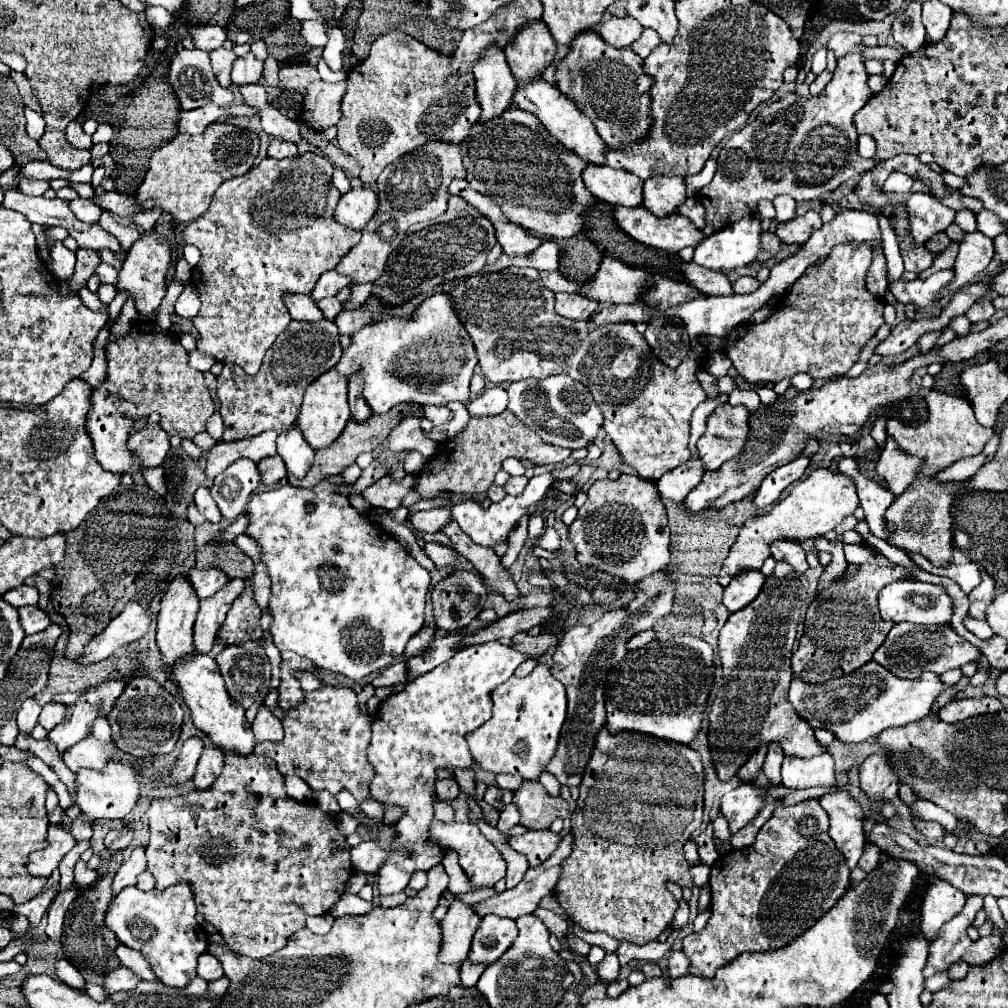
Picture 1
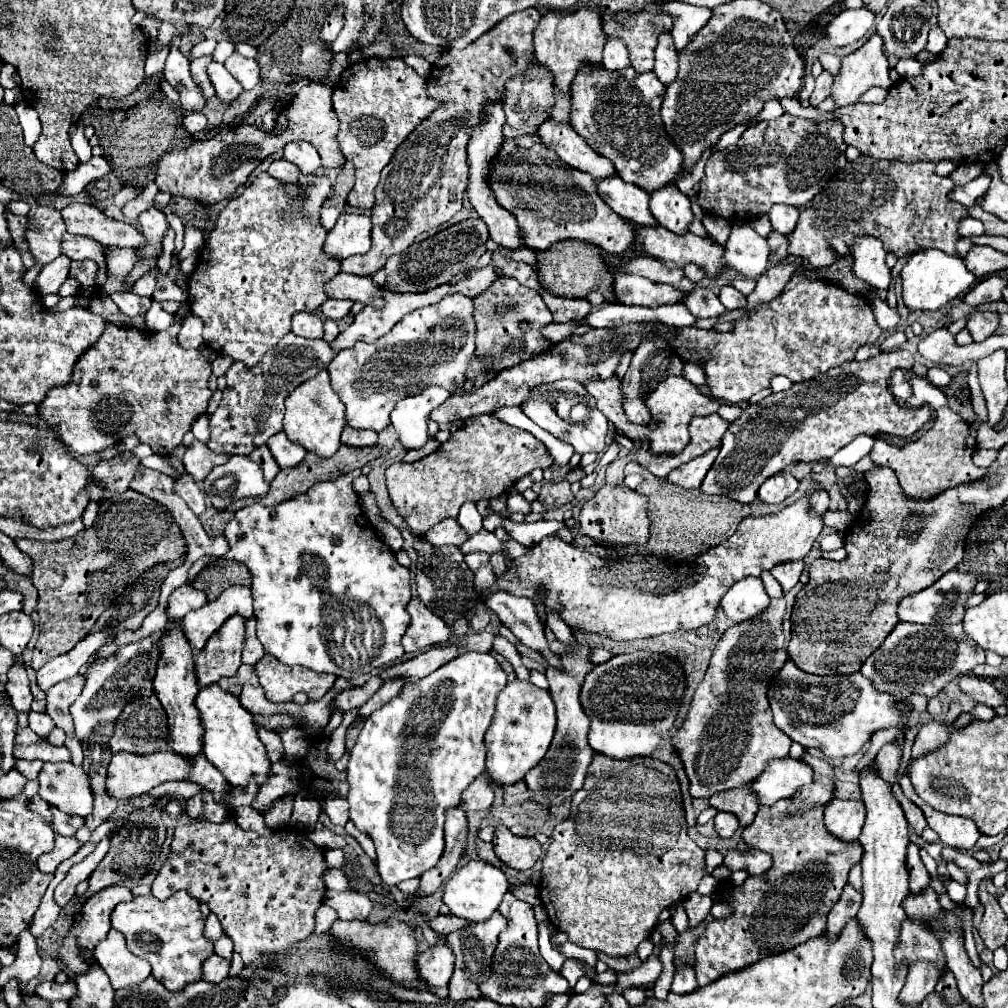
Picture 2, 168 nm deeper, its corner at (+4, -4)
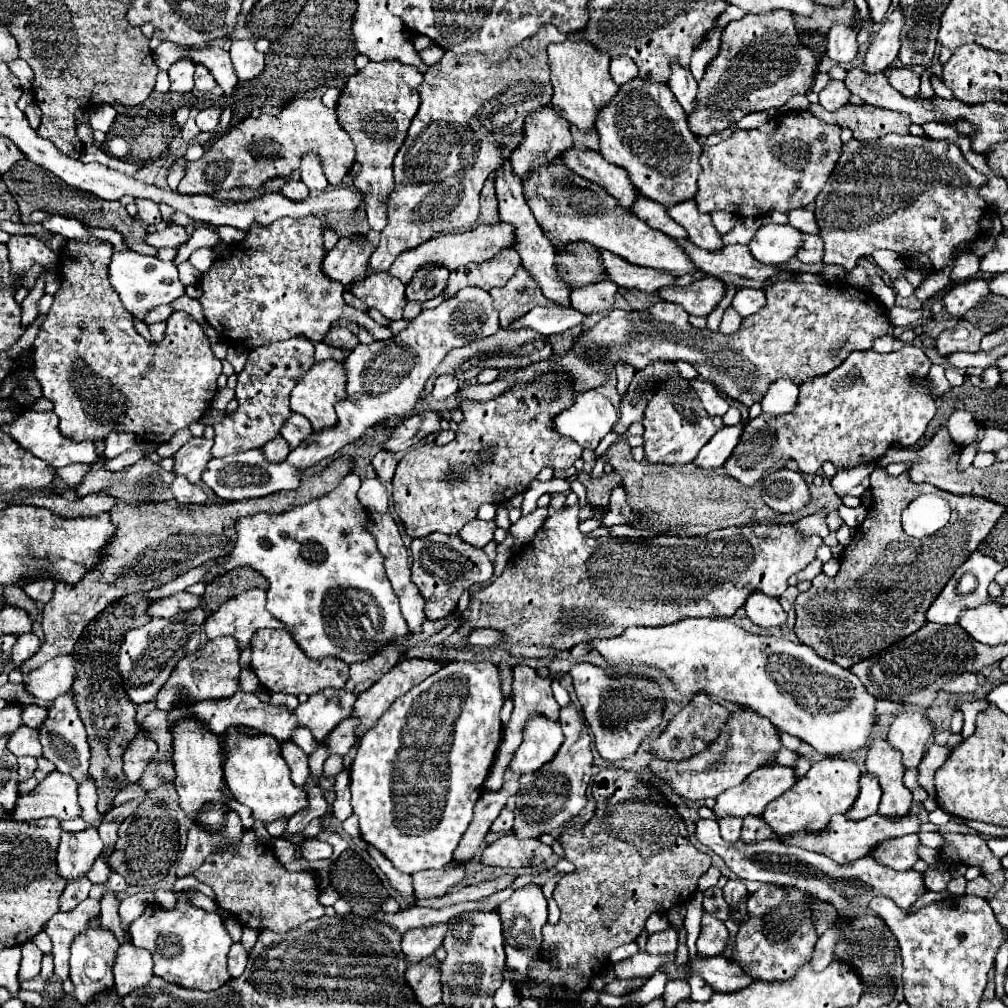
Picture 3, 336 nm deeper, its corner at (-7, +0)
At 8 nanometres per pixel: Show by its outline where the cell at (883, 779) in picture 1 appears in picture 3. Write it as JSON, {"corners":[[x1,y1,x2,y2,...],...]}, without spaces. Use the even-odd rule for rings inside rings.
{"corners":[[904,708,896,716,886,740,892,748,902,752,904,768,916,768,920,764,932,728,928,716,920,708]]}

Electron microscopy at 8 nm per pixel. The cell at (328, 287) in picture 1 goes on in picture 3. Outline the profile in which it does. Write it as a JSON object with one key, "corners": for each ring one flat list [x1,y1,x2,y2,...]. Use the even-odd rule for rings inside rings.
{"corners":[[374,272,350,286,350,292,360,298,368,308,380,310,390,320,402,318,402,308,406,304,404,284,390,272]]}

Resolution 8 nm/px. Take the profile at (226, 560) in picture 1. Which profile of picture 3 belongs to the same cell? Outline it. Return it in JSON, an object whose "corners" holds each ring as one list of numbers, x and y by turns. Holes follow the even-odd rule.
{"corners":[[250,566,234,568,230,572,214,578,206,586,206,592,204,592,206,606,210,608,210,612,216,612,222,602,226,602,228,598,238,596,240,592,244,592,248,588,254,588,254,586,266,590,266,578]]}

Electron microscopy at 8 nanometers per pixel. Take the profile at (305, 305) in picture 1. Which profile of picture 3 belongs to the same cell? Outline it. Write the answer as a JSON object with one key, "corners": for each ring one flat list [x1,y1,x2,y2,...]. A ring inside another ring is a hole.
{"corners":[[336,326,336,328,330,328,330,330,326,332,324,342,326,342,326,344,332,344,332,346,346,348,346,350,352,350,352,348,358,344,358,338,356,338,348,328]]}

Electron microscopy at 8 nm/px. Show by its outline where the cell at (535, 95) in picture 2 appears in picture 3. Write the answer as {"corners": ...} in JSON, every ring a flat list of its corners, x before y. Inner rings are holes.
{"corners":[[546,104,546,106,540,106,536,112,530,112,528,118,524,120,524,136,522,136,522,142,520,146,512,152,510,156,510,162,514,164,514,172,518,176,524,176,528,174,532,168,536,166,542,166,542,164,548,164,552,158,560,156,566,148,572,146,572,136,570,136,570,124,566,118,560,116,560,112,556,112,552,108,552,104]]}

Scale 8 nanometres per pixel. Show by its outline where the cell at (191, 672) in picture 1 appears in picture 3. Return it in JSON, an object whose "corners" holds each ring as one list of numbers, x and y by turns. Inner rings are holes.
{"corners":[[230,726,224,732,224,780,228,788,232,790,234,798,248,806,256,820,262,822,274,822,278,818,290,818,298,810,306,808,308,798,306,792,290,780,290,770,286,762,282,760,278,740,268,734,252,734,246,726]]}

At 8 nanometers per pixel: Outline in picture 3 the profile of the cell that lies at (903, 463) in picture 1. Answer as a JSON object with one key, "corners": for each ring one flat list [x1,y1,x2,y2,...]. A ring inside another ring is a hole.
{"corners":[[882,466,870,474,870,490,874,504,866,520,854,530,852,544,844,548,838,574,828,578,820,572,810,590,798,594,794,602,798,640,842,668,852,668,922,628,926,608,1006,510,982,496,960,496,930,484,914,484,906,472,888,476],[920,494,942,494,952,508,952,518,944,530,924,540,910,538,900,526,902,510]]}

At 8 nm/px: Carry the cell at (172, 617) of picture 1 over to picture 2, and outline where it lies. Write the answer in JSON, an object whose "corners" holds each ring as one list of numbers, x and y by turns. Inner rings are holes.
{"corners":[[169,622,173,628,163,636,161,640,161,660,157,666,157,674,153,680,155,686,155,696,159,698,161,706,165,708,167,714,167,742,169,750,193,760,203,752,203,724,199,720,199,710,195,708,195,696,199,692,197,680,195,680,195,670,193,670,193,654,191,646,181,630,181,622]]}

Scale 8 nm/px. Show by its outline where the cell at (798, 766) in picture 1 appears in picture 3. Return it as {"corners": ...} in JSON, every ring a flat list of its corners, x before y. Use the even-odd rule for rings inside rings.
{"corners":[[766,764,754,770,740,786,722,792,722,796,716,798,714,812,718,818,724,816,746,818,748,814,762,814,772,800,792,790,796,782,798,778,794,768]]}

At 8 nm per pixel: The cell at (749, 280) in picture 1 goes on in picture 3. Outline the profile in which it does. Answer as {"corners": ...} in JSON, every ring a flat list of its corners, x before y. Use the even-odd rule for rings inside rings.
{"corners":[[740,288,732,300,734,310,746,318,750,314,756,314,762,306,766,304,766,296,764,290,756,290,756,288]]}

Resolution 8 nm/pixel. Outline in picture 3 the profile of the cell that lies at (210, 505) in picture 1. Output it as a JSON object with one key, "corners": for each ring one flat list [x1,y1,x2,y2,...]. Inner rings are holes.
{"corners":[[176,476,170,488,180,504,206,504,206,492,200,486,190,484,186,476]]}

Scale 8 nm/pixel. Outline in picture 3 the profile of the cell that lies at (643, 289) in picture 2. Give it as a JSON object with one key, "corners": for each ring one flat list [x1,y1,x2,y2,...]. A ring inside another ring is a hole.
{"corners":[[706,276,704,280,692,282,688,286,666,286,654,292,660,300,682,306,688,314,708,316,724,296,722,280]]}

